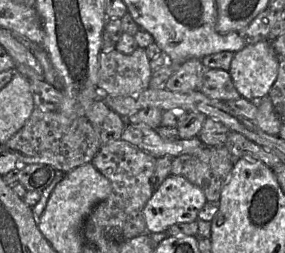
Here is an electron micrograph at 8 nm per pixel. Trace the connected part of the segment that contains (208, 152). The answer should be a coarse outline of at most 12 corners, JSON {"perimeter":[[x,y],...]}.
{"perimeter":[[224,145],[173,158],[183,176],[216,202],[237,160]]}

